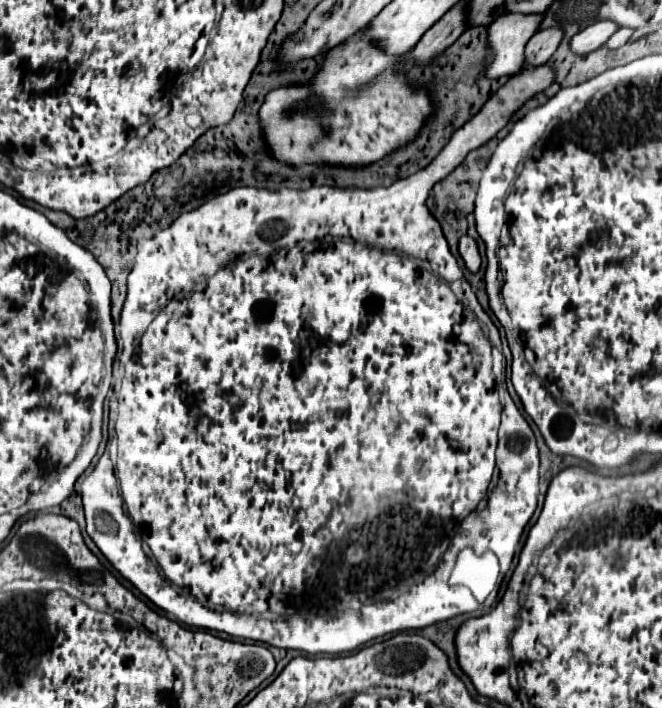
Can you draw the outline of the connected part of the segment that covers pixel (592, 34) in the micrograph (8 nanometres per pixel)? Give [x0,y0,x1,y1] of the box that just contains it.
[571,20,619,54]

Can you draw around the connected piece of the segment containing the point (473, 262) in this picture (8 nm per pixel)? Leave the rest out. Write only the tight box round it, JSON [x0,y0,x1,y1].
[459,236,481,274]

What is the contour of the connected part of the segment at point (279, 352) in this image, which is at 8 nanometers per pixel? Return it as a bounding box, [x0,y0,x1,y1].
[81,66,553,655]

